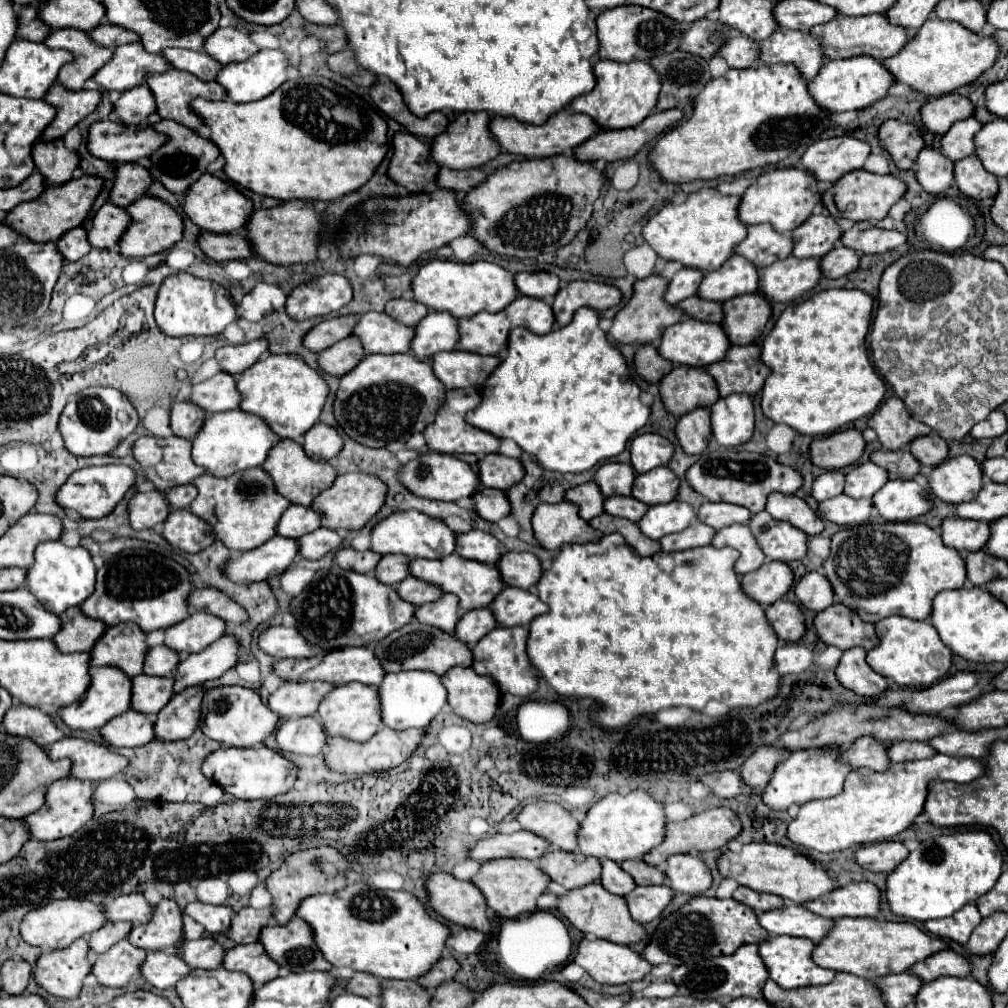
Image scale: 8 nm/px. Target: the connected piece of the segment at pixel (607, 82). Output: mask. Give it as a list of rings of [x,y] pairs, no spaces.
[[[597,60],[593,66],[597,84],[589,94],[575,98],[569,106],[579,112],[591,116],[605,130],[621,130],[629,126],[641,124],[657,106],[657,98],[661,92],[661,80],[657,70],[645,62],[613,62],[613,60]]]

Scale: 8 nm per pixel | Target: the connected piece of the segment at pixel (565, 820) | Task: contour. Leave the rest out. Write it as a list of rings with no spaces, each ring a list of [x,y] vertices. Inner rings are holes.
[[[533,802],[527,804],[517,820],[523,824],[525,830],[535,832],[543,838],[547,838],[553,848],[577,852],[577,834],[581,828],[581,822],[573,818],[569,810],[565,810],[557,802]]]

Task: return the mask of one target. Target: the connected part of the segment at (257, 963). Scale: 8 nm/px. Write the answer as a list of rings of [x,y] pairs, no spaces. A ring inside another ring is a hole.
[[[261,942],[253,944],[239,944],[231,950],[227,950],[223,966],[235,972],[243,972],[253,980],[255,988],[261,988],[269,980],[275,980],[281,972],[281,966],[275,964],[275,960],[269,958]]]

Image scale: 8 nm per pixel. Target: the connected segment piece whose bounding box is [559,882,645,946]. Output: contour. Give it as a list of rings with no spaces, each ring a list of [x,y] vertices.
[[[599,882],[571,890],[569,894],[565,894],[559,902],[559,910],[583,934],[593,934],[597,938],[605,938],[605,940],[611,940],[617,944],[627,944],[627,946],[645,940],[645,926],[631,918],[625,898],[613,896],[609,890],[601,888]]]

